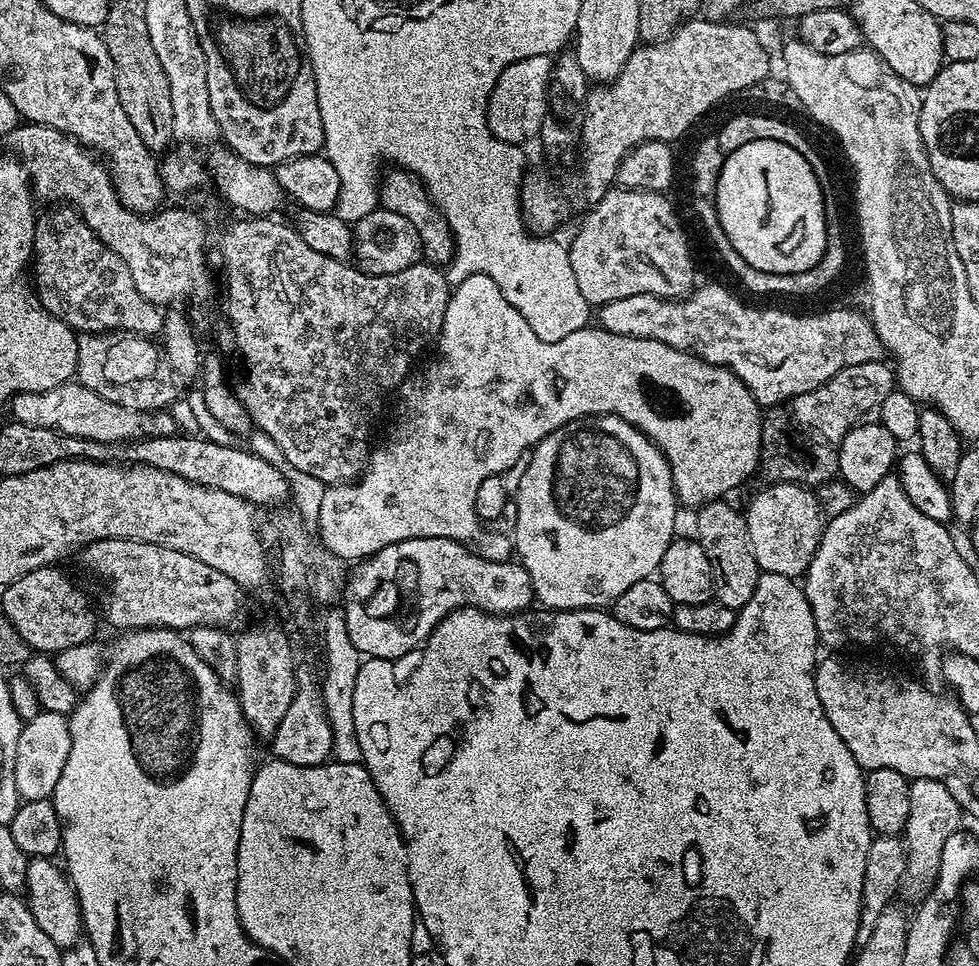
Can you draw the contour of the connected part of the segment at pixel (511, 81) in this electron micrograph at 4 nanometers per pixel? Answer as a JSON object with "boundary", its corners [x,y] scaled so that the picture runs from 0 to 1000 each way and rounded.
{"boundary":[[[546,57],[522,65],[515,71],[505,89],[497,110],[497,129],[510,146],[518,149],[534,150],[552,139],[555,124],[561,117],[561,89],[565,75],[565,61],[558,57]]]}

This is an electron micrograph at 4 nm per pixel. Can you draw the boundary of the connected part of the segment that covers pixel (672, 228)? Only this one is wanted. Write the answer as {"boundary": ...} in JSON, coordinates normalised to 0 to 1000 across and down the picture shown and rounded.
{"boundary":[[[626,193],[612,209],[596,220],[597,229],[579,258],[582,280],[586,280],[590,300],[594,300],[594,308],[599,308],[603,317],[622,315],[631,308],[644,308],[644,304],[668,304],[679,311],[689,311],[702,307],[708,301],[712,290],[711,282],[707,278],[703,244],[682,205],[672,199]]]}

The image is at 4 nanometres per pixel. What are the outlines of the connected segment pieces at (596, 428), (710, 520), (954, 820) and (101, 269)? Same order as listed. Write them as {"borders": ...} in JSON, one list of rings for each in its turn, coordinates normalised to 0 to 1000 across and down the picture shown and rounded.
{"borders":[[[[598,431],[594,435],[583,435],[578,441],[566,445],[554,458],[542,465],[534,481],[535,490],[531,493],[531,502],[525,505],[525,530],[527,526],[527,555],[525,554],[525,571],[530,583],[541,594],[543,611],[549,622],[552,621],[560,631],[583,631],[586,629],[620,630],[637,619],[640,612],[653,600],[665,597],[673,589],[676,573],[685,565],[688,558],[686,550],[691,547],[691,504],[686,502],[686,488],[674,465],[662,452],[630,431]]],[[[732,516],[710,531],[709,555],[715,560],[717,569],[721,569],[721,578],[725,578],[729,621],[737,627],[755,631],[768,623],[770,611],[776,607],[777,590],[766,565],[766,553],[760,539],[761,531],[757,527],[755,530],[748,522],[740,521],[744,520]]],[[[954,805],[931,808],[927,817],[930,847],[925,847],[925,855],[921,862],[923,876],[927,879],[927,891],[925,905],[919,914],[919,923],[925,931],[939,934],[948,929],[958,909],[958,896],[962,896],[962,876],[966,876],[966,867],[982,860],[983,837],[979,834],[974,822],[970,822],[970,818],[966,818],[966,814],[962,814],[962,810]]],[[[53,213],[50,219],[42,218],[37,225],[37,237],[35,238],[35,251],[33,252],[33,269],[35,270],[35,301],[37,307],[51,321],[51,325],[58,327],[63,333],[67,333],[79,346],[87,344],[137,344],[140,348],[159,350],[166,345],[169,324],[160,316],[145,308],[141,304],[141,296],[137,296],[137,288],[112,259],[98,245],[96,238],[86,232],[86,227],[79,222],[73,213]]]]}

